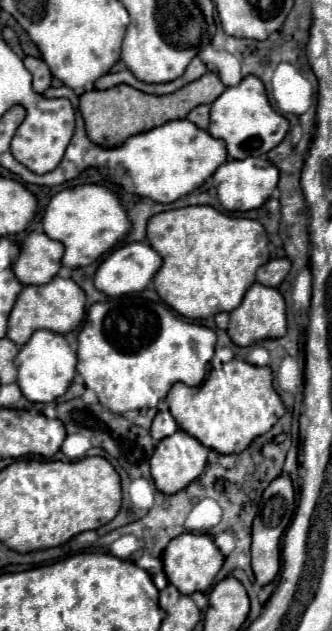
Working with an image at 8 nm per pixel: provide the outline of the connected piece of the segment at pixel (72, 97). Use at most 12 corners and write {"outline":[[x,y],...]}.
{"outline":[[50,88],[44,92],[48,98],[68,98],[78,102],[78,96],[68,88]]}

